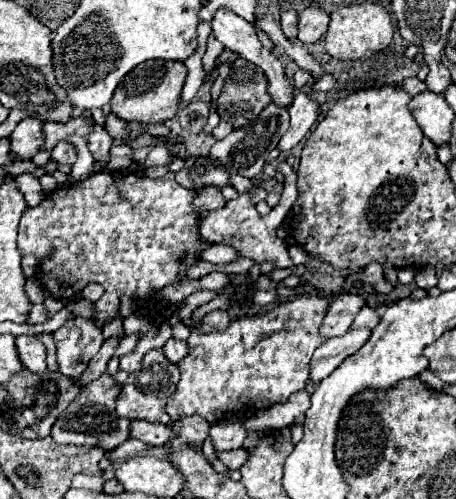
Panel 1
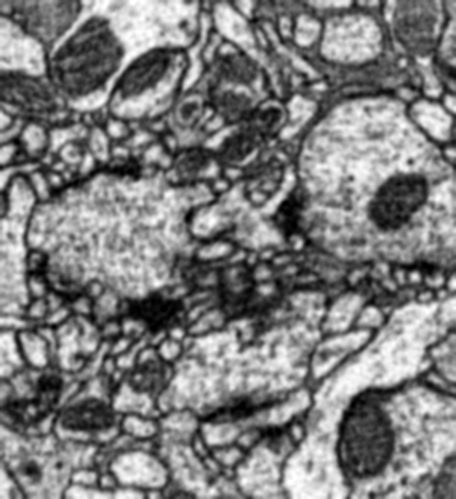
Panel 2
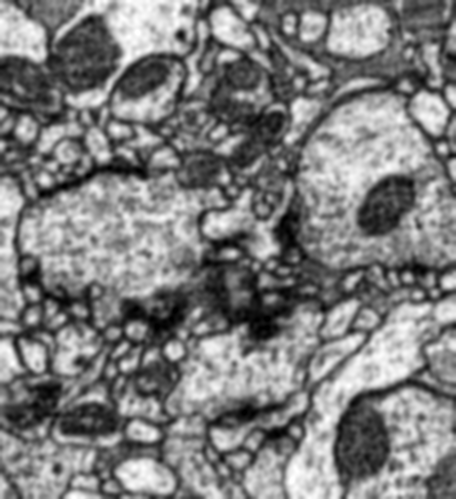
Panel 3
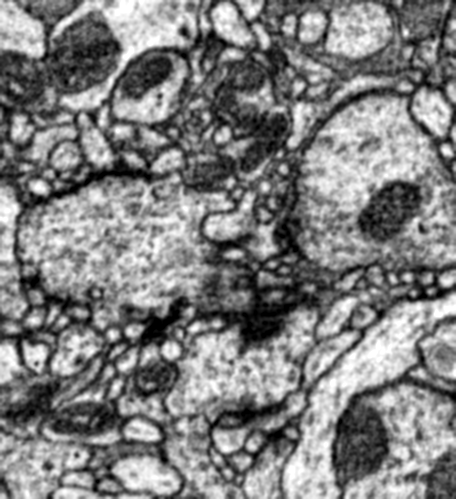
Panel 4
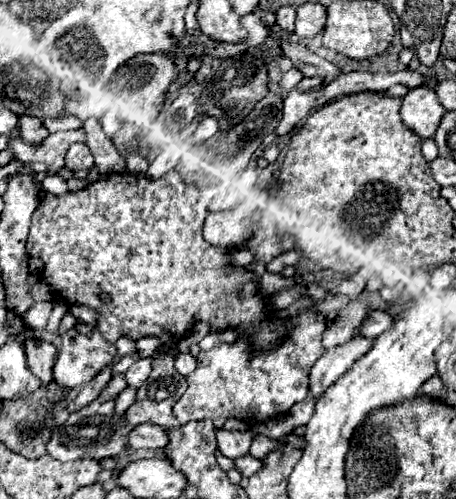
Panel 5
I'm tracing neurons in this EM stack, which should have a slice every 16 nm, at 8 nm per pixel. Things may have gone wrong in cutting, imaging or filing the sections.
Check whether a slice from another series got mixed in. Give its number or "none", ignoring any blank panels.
none

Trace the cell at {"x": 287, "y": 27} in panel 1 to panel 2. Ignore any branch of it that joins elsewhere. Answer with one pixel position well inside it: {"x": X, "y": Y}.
{"x": 286, "y": 22}

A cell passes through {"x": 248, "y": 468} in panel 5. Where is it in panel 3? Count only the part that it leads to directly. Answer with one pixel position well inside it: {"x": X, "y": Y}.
{"x": 240, "y": 459}

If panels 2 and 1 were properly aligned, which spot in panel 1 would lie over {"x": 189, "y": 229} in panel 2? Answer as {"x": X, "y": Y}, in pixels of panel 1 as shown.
{"x": 200, "y": 230}

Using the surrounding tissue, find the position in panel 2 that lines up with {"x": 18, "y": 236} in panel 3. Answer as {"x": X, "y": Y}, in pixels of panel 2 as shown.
{"x": 28, "y": 231}

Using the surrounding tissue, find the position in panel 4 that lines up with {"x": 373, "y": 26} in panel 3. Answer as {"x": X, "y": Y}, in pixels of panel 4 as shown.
{"x": 373, "y": 24}

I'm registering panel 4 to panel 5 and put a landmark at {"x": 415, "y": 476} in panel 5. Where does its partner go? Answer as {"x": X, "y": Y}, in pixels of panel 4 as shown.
{"x": 402, "y": 457}

